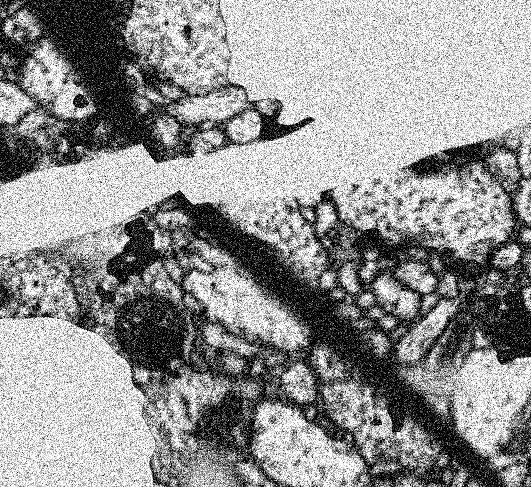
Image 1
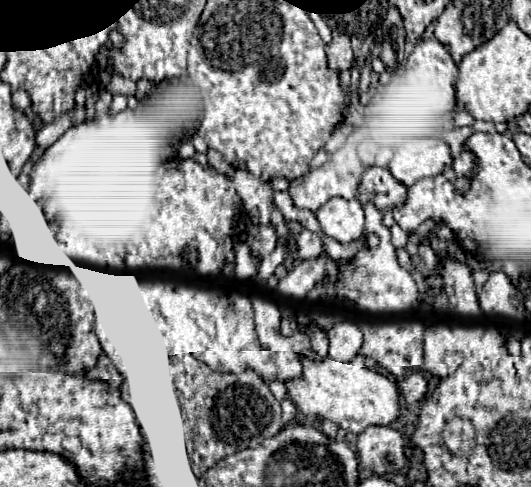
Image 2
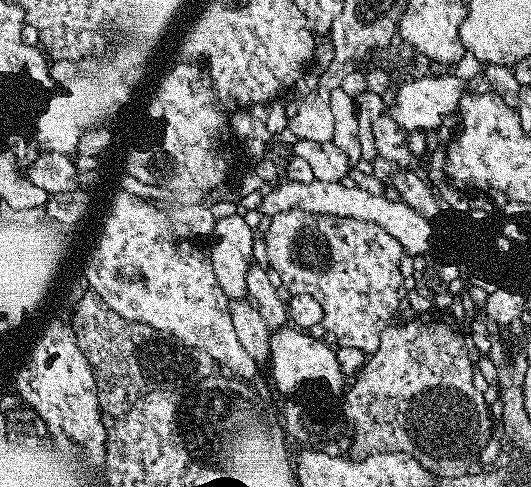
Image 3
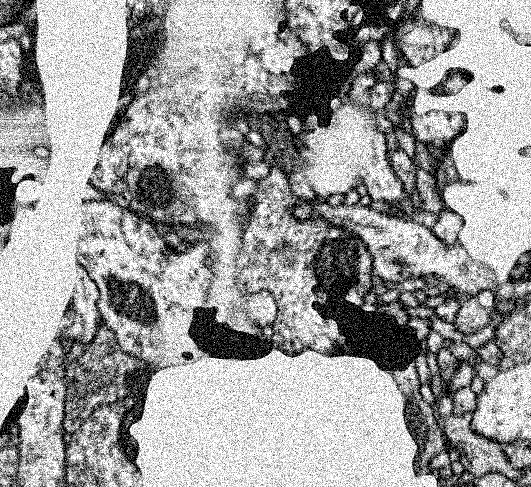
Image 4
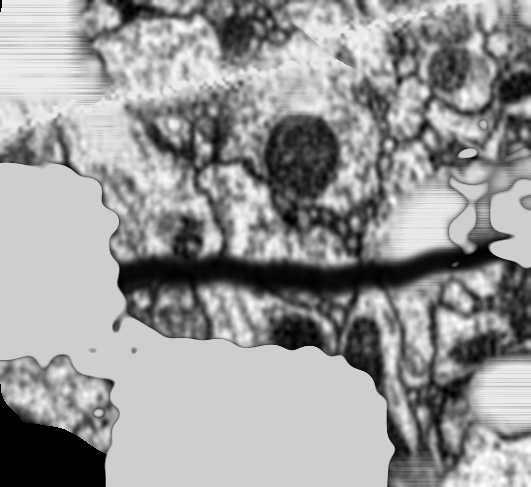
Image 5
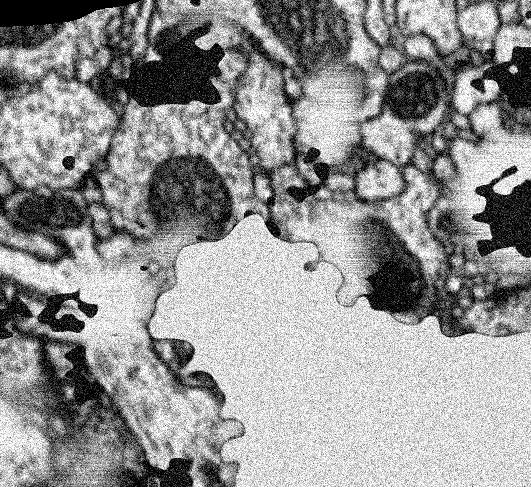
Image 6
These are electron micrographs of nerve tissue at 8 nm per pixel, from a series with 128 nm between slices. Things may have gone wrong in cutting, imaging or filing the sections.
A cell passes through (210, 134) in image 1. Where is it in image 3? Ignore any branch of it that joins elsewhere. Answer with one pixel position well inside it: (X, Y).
(300, 170)

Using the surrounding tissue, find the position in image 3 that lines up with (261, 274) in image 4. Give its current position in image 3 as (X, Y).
(295, 270)

